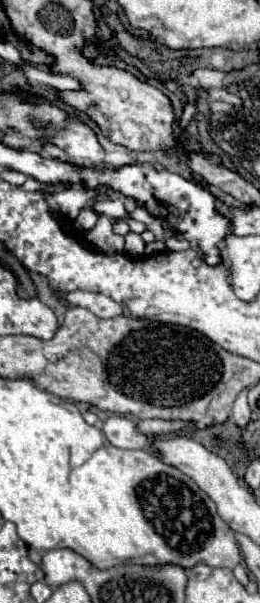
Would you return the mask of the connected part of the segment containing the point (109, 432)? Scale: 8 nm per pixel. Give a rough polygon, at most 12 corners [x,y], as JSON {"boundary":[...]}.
{"boundary":[[126,416],[106,418],[106,438],[116,448],[148,448],[152,442]]}

